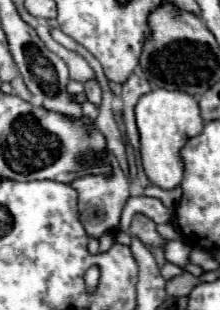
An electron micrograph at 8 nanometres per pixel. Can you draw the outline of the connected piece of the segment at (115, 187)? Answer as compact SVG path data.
M107 153L107 161L113 167L113 175L111 177L87 175L87 177L75 179L75 183L71 183L71 187L75 187L75 191L79 193L79 215L81 215L81 223L83 223L85 231L91 237L101 237L107 229L117 229L121 211L125 207L125 201L129 199L127 177L123 175L123 171L121 171L117 159L113 157L113 153Z

